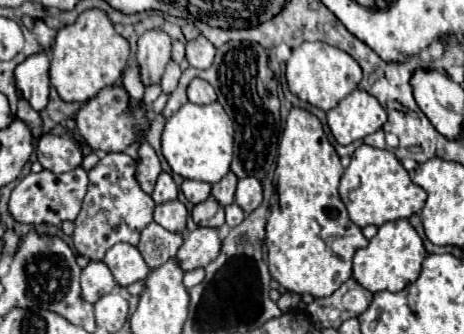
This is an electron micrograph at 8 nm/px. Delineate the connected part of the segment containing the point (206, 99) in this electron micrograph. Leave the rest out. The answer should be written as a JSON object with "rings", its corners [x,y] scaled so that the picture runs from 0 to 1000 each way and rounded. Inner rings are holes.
{"rings":[[[433,234],[412,240],[412,251],[407,251],[407,263],[403,263],[403,287],[407,287],[407,299],[412,299],[416,311],[429,311],[429,317],[455,311],[455,305],[468,299],[459,257],[455,257],[450,246],[433,240]]]}

